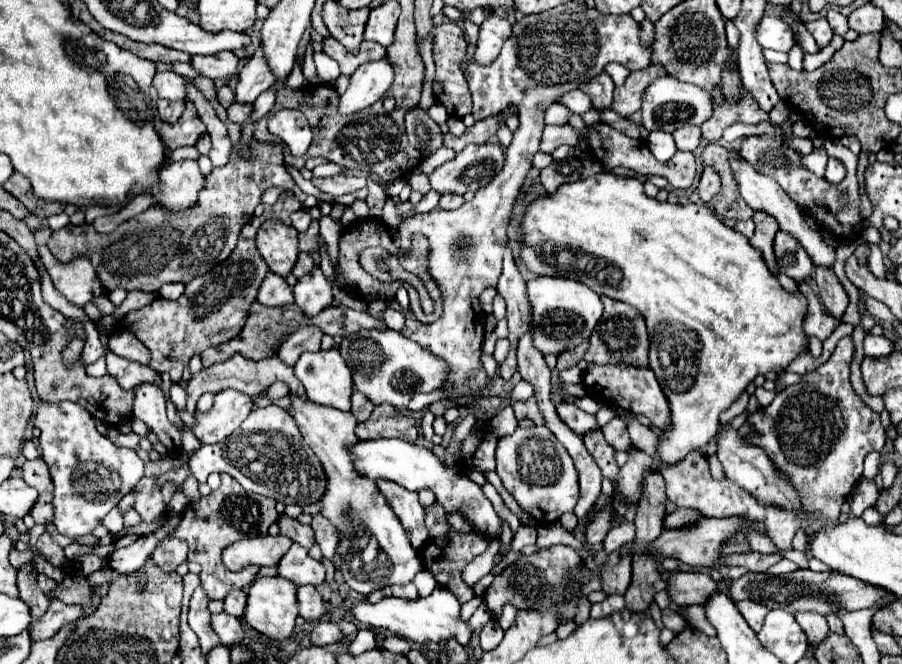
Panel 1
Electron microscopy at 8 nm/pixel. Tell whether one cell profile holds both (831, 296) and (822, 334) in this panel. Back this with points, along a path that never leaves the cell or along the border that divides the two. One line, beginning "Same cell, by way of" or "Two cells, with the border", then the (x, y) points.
Two cells, with the border (815, 289), (816, 293), (819, 296), (819, 300), (821, 300), (822, 302), (823, 308), (833, 318), (835, 318), (835, 320), (842, 320)

